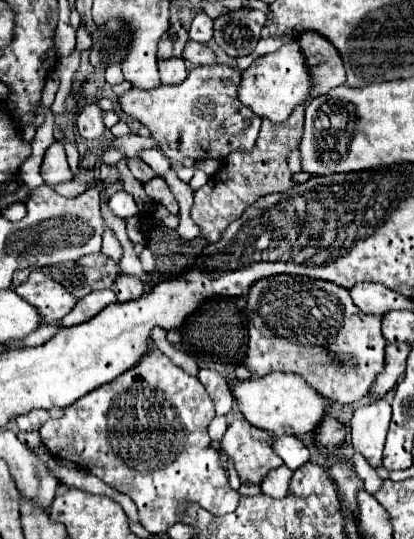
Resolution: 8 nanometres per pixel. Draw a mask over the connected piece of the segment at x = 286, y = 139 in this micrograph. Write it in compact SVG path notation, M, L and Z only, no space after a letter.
M297 107L291 117L283 123L271 123L263 119L261 133L257 145L249 153L233 153L223 161L223 167L209 177L209 181L197 189L195 203L191 207L191 219L201 227L201 237L215 243L221 239L221 233L235 221L239 215L253 205L257 199L269 193L279 193L295 187L293 173L287 165L287 157L291 149L299 147L299 139L303 139L303 115L305 107Z

